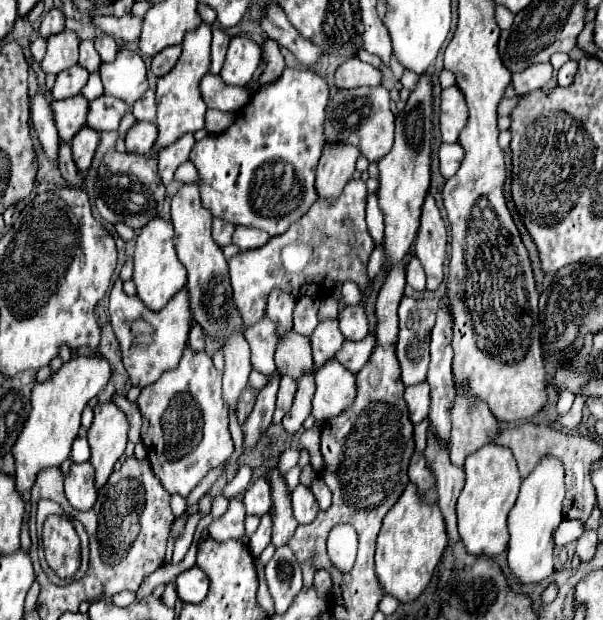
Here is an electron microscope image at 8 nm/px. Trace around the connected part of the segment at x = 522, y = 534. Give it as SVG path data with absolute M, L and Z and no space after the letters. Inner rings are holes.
M544 456L532 474L522 482L518 500L508 516L508 564L510 570L524 582L542 582L554 572L554 530L562 522L562 500L564 500L564 466L552 456Z

